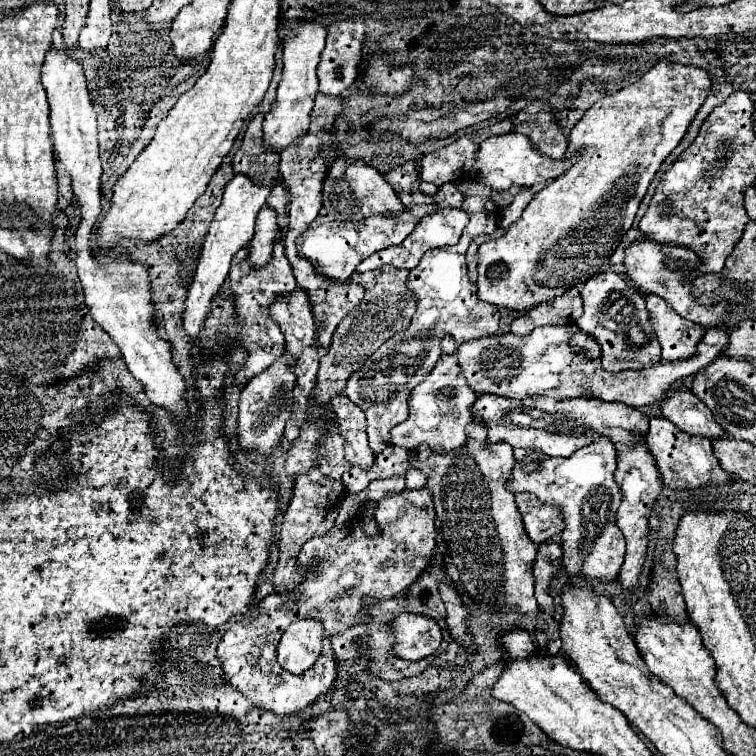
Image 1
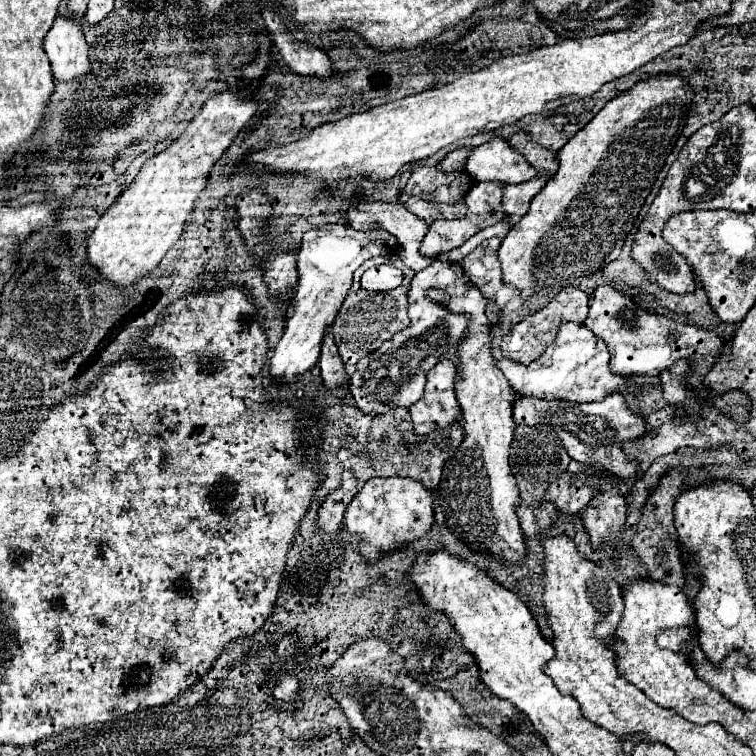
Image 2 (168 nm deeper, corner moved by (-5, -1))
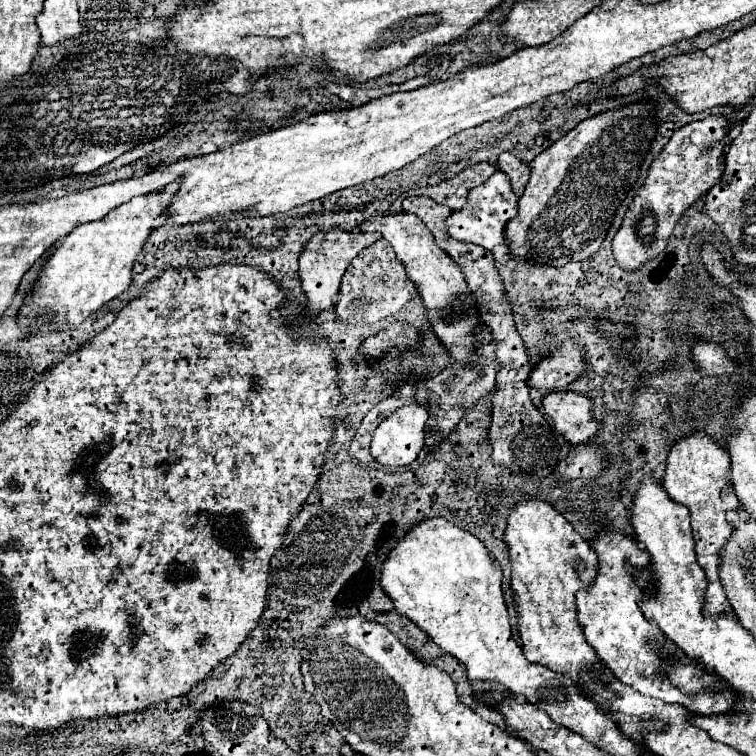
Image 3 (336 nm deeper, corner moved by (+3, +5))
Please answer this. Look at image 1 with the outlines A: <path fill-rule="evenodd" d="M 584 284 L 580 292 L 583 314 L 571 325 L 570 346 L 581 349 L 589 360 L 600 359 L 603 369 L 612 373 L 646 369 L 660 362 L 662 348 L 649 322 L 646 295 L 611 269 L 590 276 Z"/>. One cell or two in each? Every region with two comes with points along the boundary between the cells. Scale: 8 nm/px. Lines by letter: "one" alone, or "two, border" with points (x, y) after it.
A: two, border (575, 324), (596, 339), (601, 348), (600, 359)

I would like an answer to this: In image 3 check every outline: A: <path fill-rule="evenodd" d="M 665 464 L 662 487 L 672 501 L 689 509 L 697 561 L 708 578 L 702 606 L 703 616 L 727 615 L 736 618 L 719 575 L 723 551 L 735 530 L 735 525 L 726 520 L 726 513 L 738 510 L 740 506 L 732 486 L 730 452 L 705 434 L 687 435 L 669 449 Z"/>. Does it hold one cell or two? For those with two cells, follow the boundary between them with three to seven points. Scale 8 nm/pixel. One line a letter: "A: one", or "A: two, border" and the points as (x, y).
A: one

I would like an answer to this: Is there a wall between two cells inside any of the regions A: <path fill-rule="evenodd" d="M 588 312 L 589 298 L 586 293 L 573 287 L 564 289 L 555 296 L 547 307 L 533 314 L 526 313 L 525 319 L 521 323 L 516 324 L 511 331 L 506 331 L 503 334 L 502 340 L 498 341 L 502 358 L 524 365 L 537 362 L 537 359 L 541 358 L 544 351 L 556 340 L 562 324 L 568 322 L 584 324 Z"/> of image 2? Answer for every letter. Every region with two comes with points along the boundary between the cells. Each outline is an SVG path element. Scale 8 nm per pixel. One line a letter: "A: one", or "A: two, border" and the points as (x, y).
A: one

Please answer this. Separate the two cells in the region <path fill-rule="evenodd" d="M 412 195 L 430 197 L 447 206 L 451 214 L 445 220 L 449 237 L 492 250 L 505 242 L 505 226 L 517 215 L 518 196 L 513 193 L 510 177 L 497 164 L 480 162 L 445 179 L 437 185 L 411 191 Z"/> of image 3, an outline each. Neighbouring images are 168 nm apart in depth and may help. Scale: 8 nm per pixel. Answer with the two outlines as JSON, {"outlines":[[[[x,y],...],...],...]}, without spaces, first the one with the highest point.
{"outlines":[[[[480,162],[469,165],[437,185],[415,189],[411,193],[412,195],[430,197],[430,199],[447,206],[451,212],[459,211],[464,208],[470,190],[484,183],[498,170],[497,164]]],[[[502,170],[495,171],[488,180],[470,190],[463,209],[451,212],[445,220],[446,231],[449,237],[458,241],[474,243],[483,249],[492,250],[505,242],[505,226],[517,215],[518,199],[513,193],[510,177]]]]}

